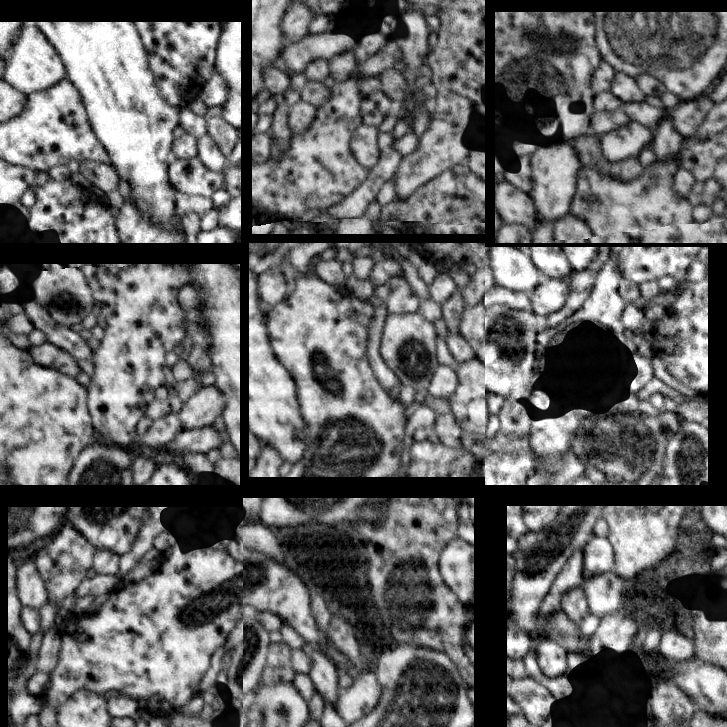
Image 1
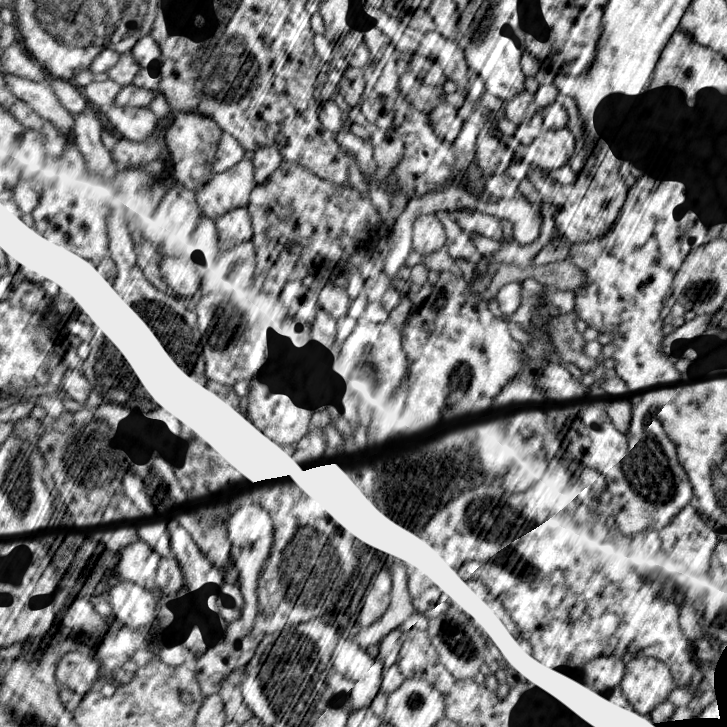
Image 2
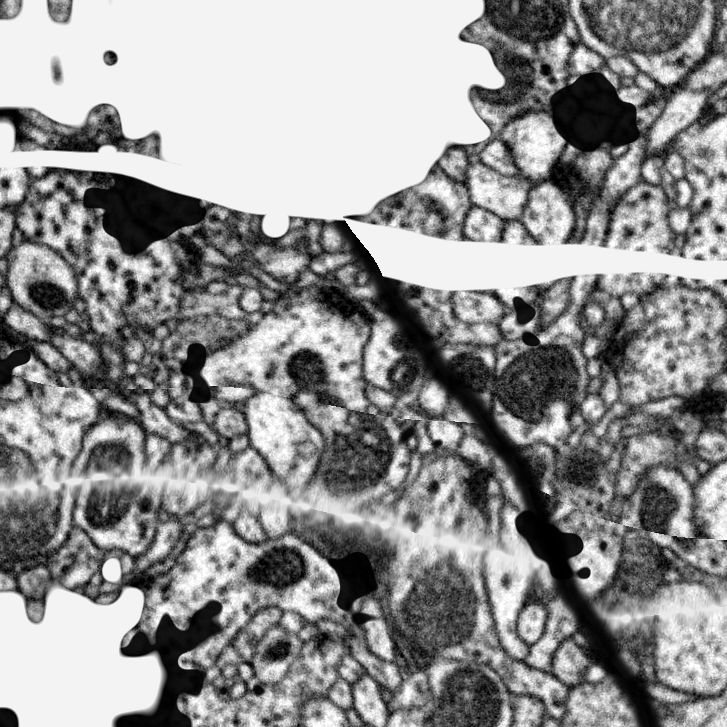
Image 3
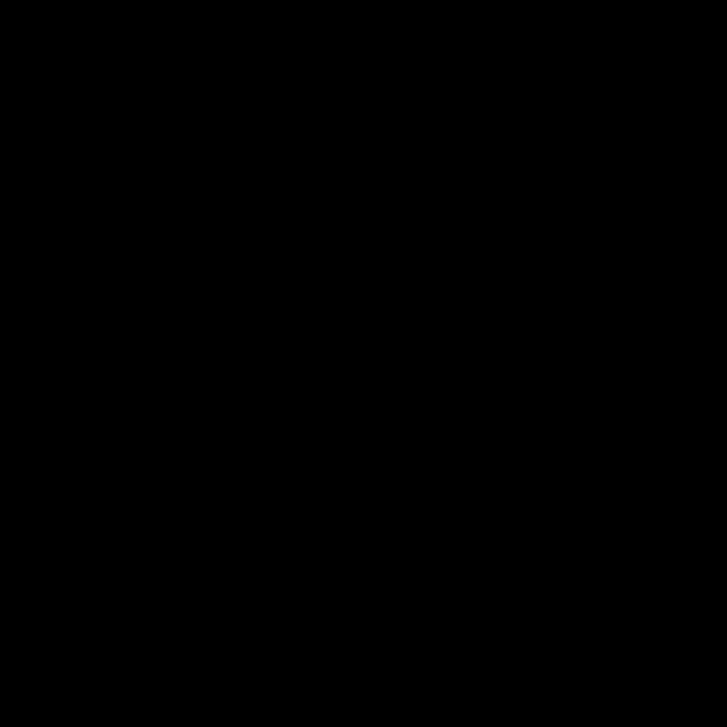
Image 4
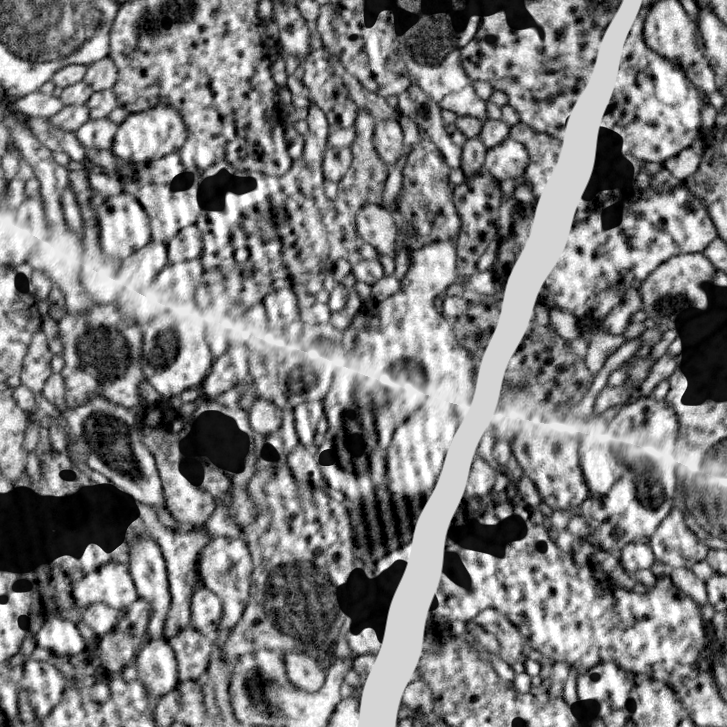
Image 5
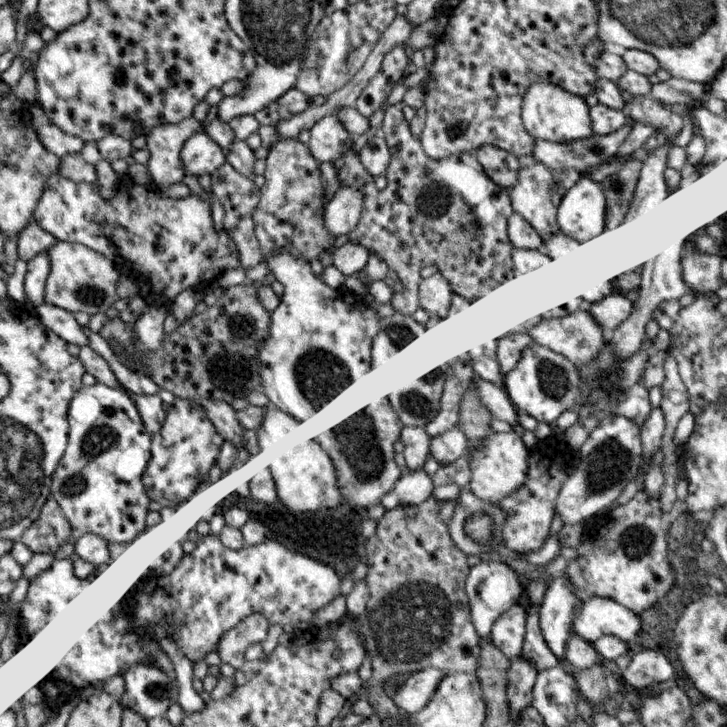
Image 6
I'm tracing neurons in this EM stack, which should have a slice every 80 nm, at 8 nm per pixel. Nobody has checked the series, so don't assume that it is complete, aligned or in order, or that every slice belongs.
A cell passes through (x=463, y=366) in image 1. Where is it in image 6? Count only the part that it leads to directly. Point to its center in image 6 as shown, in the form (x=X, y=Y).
(x=500, y=467)

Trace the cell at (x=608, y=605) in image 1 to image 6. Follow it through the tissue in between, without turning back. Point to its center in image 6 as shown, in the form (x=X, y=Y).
(x=600, y=617)

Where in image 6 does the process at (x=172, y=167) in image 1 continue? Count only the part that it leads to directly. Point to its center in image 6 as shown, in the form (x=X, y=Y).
(x=201, y=156)

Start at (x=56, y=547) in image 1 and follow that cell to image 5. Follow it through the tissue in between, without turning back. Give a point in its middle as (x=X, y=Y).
(x=672, y=544)

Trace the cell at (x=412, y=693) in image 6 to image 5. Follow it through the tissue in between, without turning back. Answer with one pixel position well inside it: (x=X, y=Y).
(x=303, y=672)

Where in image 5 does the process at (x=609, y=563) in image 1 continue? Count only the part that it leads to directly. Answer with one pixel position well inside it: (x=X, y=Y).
(x=146, y=565)

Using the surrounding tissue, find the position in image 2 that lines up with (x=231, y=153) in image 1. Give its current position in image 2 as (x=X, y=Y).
(x=510, y=123)

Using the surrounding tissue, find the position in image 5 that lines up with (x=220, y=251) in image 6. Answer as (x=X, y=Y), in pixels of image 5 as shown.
(x=494, y=258)

